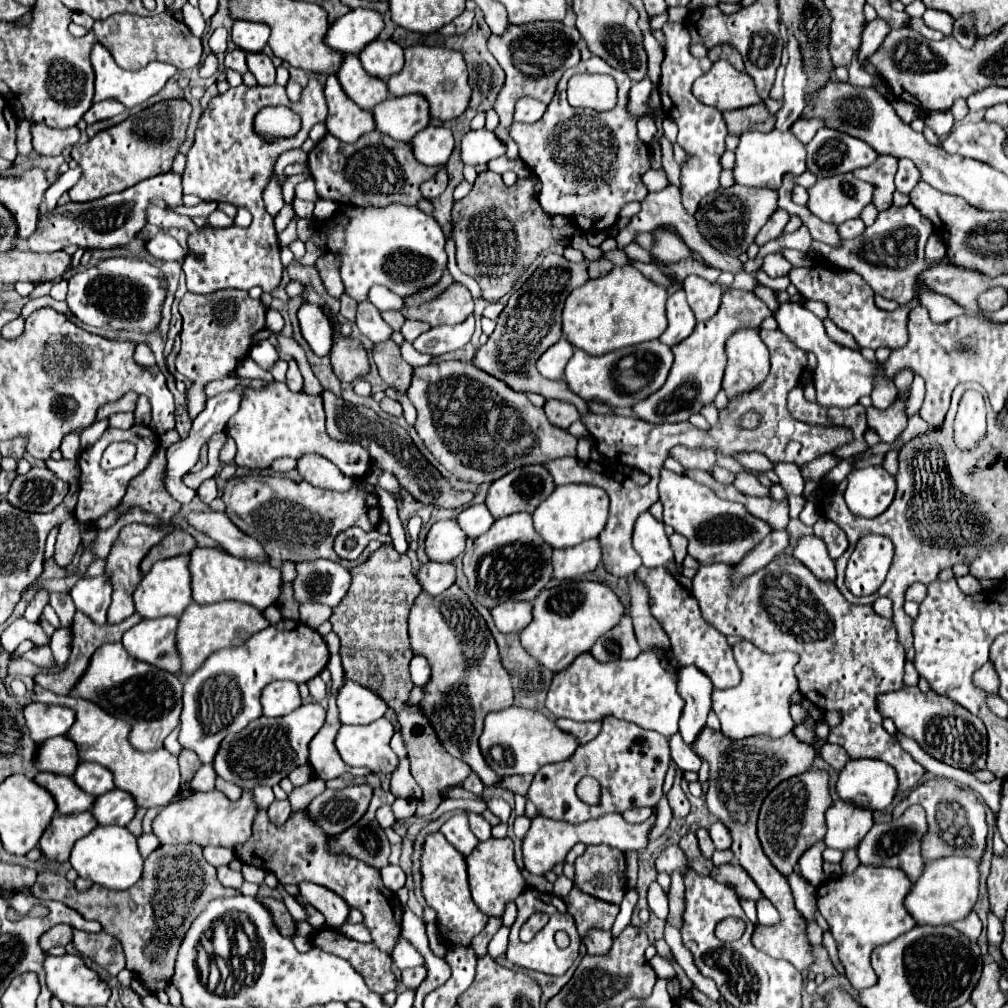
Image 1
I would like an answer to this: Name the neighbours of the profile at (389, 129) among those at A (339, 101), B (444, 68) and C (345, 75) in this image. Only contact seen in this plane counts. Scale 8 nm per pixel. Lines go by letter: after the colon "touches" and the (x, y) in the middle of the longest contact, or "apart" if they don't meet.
A: touches (373, 119)
B: touches (418, 94)
C: touches (381, 102)

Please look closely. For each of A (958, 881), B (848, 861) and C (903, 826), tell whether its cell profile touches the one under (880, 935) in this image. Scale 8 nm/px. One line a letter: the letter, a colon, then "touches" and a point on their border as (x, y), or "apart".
A: touches (906, 909)
B: touches (851, 873)
C: touches (891, 867)

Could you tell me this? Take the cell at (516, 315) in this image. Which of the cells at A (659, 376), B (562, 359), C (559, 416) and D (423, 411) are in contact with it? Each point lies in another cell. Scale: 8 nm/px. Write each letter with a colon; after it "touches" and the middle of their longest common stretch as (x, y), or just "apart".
A: touches (573, 391)
B: touches (539, 357)
C: touches (568, 402)
D: touches (497, 378)

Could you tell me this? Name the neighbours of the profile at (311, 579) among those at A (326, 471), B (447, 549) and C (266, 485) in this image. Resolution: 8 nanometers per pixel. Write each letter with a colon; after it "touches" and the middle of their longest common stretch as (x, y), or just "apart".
A: apart
B: apart
C: touches (324, 558)

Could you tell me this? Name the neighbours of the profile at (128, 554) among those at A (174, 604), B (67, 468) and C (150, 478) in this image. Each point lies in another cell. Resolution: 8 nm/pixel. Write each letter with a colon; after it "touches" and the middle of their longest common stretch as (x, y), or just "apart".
A: touches (133, 592)
B: apart
C: touches (163, 528)

